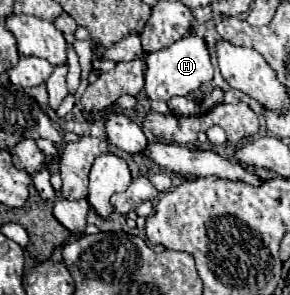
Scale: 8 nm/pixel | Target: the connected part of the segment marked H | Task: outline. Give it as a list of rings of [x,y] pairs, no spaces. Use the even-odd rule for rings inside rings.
[[[185,36],[173,46],[151,52],[145,56],[145,94],[151,100],[169,100],[173,96],[187,96],[189,92],[201,88],[213,80],[213,66],[209,60],[207,46],[197,36]]]

